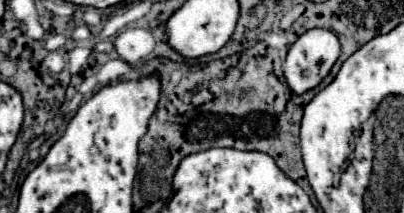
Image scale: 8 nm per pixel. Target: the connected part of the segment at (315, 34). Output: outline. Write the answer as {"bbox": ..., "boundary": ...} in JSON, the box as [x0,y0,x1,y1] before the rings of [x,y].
{"bbox":[283,28,339,94],"boundary":[[[315,28],[299,36],[283,62],[283,74],[291,92],[305,94],[319,86],[339,54],[339,40],[331,30]]]}

